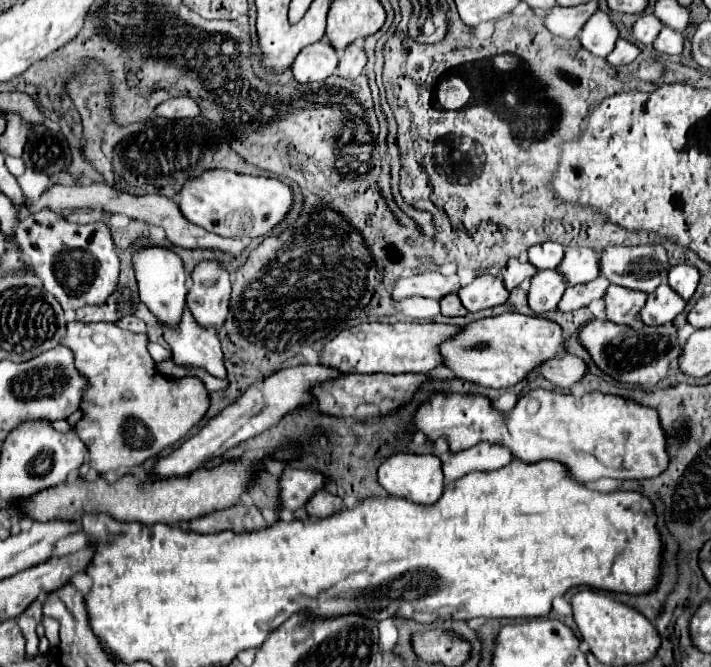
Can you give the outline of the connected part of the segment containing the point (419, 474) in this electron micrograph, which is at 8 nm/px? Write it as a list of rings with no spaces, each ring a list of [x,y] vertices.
[[[398,453],[386,459],[378,469],[378,483],[394,497],[410,499],[418,505],[434,503],[444,489],[444,475],[442,475],[442,463],[434,455],[412,455],[412,453]]]

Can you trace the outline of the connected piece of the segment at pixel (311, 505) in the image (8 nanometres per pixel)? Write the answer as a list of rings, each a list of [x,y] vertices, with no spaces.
[[[316,491],[310,499],[308,499],[308,503],[304,505],[304,509],[306,509],[306,513],[310,515],[310,519],[324,519],[324,517],[328,517],[328,515],[334,515],[338,509],[342,507],[342,499],[340,497],[334,497],[334,495],[330,495],[330,493],[326,493],[326,491]]]

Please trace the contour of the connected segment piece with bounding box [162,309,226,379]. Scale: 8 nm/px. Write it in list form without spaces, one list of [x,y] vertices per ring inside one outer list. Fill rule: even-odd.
[[[184,309],[178,327],[162,325],[162,335],[164,341],[170,345],[174,363],[188,367],[202,367],[210,375],[220,379],[226,377],[224,357],[216,329],[198,325],[188,309]]]

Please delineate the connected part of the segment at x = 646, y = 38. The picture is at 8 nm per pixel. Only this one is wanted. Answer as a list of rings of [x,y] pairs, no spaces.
[[[650,11],[640,15],[638,21],[632,25],[632,39],[642,45],[650,45],[658,33],[660,33],[660,23],[656,23],[656,17]]]

